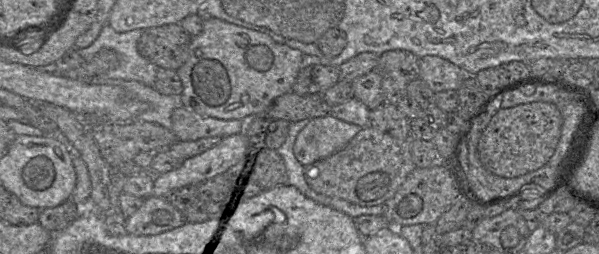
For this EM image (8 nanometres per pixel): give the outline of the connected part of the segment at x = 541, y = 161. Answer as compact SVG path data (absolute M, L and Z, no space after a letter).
M532 102L500 108L490 119L478 142L481 164L494 175L513 178L544 166L553 155L562 131L562 116L555 104Z

